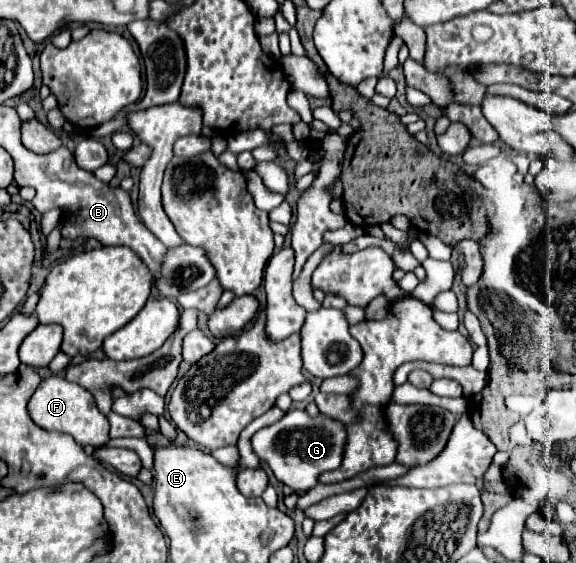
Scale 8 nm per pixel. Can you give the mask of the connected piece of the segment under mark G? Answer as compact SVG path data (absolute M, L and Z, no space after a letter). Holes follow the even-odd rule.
M291 409L275 425L257 431L251 439L251 445L253 451L259 455L259 459L269 463L277 481L299 493L313 489L319 483L321 473L333 471L341 465L345 441L347 441L347 431L341 421L323 413L311 417L307 415L307 411ZM293 431L295 431L295 445L293 445Z

